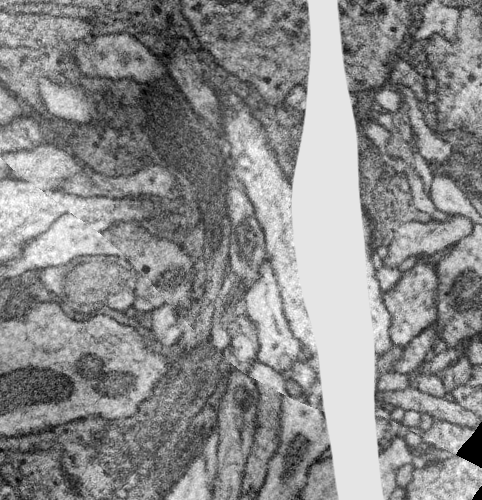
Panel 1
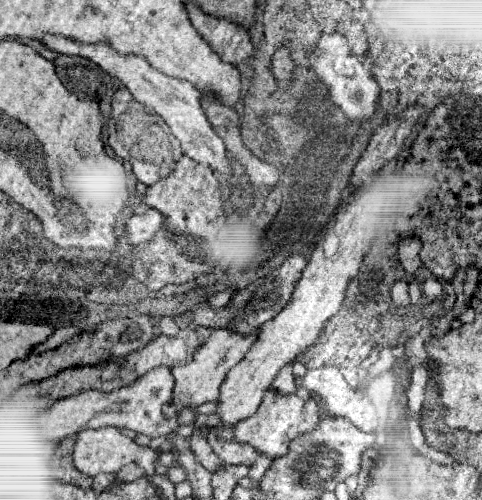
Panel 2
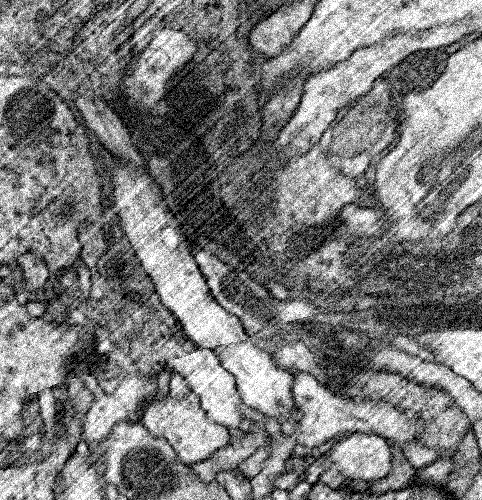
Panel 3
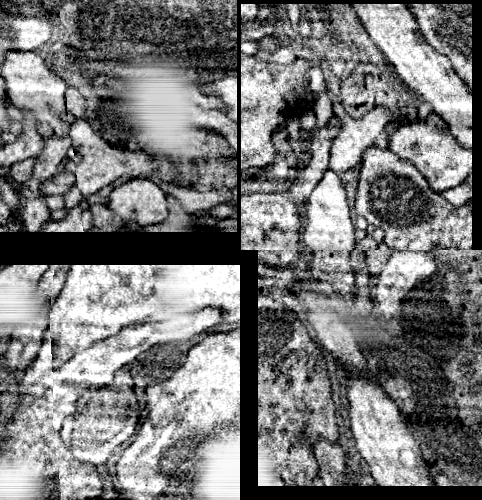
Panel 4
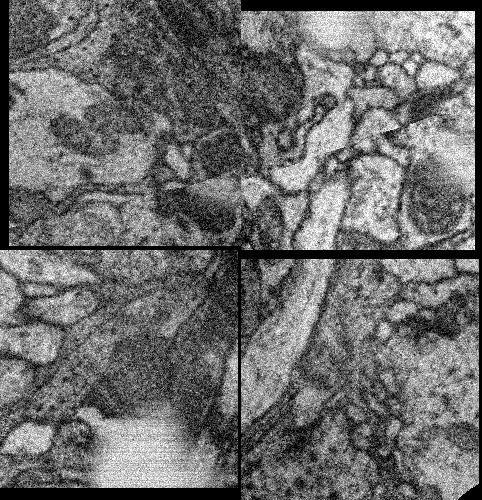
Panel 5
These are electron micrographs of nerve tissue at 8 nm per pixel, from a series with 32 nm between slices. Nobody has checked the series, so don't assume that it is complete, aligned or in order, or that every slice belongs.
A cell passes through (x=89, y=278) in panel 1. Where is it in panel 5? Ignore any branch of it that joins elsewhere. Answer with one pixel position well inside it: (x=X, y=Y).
(x=75, y=229)

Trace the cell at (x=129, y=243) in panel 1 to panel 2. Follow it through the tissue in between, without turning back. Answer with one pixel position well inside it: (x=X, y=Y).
(x=196, y=239)

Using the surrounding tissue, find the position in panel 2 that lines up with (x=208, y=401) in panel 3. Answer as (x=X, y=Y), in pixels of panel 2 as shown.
(x=254, y=395)

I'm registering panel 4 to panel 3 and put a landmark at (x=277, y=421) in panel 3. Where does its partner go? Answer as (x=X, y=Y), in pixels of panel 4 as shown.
(x=49, y=126)

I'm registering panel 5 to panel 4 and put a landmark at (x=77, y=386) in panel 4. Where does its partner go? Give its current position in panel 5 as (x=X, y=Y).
(x=53, y=262)

